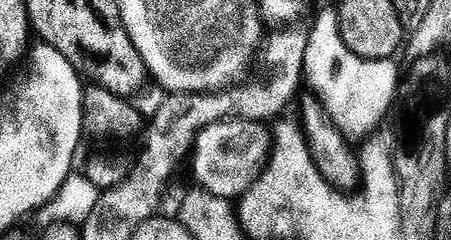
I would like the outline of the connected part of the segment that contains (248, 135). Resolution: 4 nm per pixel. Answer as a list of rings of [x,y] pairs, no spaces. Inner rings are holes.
[[[235,119],[221,121],[201,130],[192,153],[194,177],[199,183],[197,186],[227,201],[237,200],[245,194],[263,173],[271,154],[274,137],[267,129],[263,122]]]

